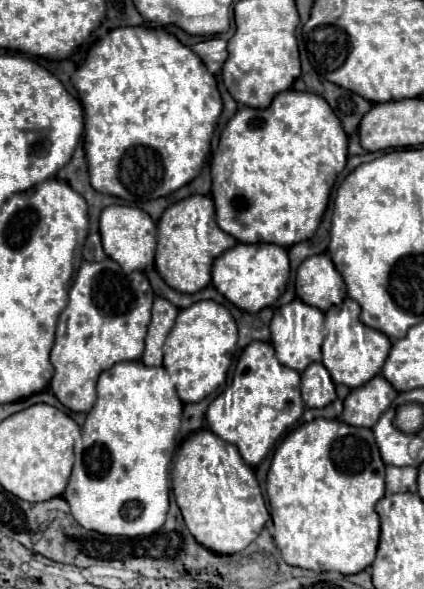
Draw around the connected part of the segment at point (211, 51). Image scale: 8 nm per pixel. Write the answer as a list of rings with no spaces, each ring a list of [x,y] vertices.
[[[211,37],[211,39],[205,39],[197,45],[191,47],[199,57],[201,61],[207,65],[207,69],[211,73],[219,73],[223,63],[225,63],[225,57],[227,57],[227,41],[221,39],[221,37]]]

